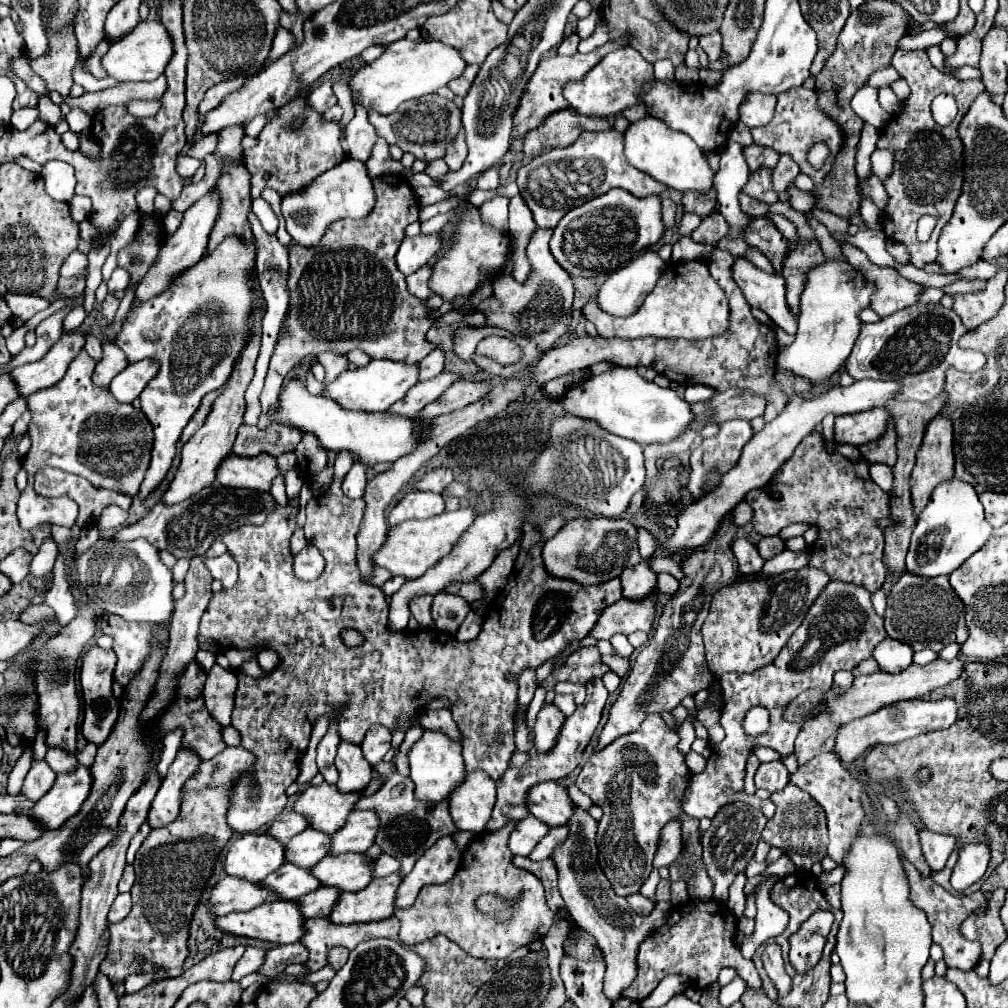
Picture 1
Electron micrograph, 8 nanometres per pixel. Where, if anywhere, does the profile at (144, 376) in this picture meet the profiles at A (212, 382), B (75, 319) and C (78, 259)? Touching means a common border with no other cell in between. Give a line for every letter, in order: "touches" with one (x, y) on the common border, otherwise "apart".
A: touches (153, 377)
B: apart
C: apart

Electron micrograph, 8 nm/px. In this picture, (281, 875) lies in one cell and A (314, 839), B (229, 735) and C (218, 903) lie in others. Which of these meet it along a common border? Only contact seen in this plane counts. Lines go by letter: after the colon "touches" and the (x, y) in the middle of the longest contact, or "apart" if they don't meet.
A: touches (298, 865)
B: apart
C: touches (269, 890)

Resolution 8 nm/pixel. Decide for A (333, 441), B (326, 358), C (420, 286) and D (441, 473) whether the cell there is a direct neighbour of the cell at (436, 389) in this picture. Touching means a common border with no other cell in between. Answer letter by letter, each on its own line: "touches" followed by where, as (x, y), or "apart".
A: touches (402, 414)
B: apart
C: apart
D: apart

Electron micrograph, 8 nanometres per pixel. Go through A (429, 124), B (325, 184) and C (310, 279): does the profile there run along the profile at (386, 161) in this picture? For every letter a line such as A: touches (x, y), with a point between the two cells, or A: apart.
A: touches (384, 139)
B: touches (367, 170)
C: touches (388, 174)

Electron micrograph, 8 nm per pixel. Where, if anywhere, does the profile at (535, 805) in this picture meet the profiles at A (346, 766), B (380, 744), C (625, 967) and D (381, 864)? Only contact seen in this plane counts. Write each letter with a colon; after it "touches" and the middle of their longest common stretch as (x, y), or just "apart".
A: apart
B: apart
C: touches (571, 815)
D: apart

